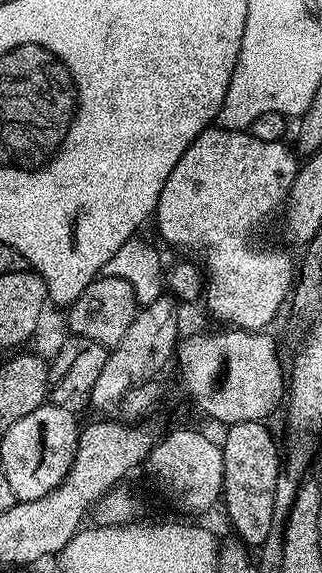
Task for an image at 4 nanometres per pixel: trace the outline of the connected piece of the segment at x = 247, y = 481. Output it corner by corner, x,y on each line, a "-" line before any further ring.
264,421
259,422
235,422
228,427
225,434
225,442
220,443
223,452
223,506
225,502
225,514
233,525
233,530
238,539
244,542
246,547
260,548
263,540
271,532
271,520
275,512
275,484
281,475
283,454
279,449
279,442
273,439
271,431
265,427

